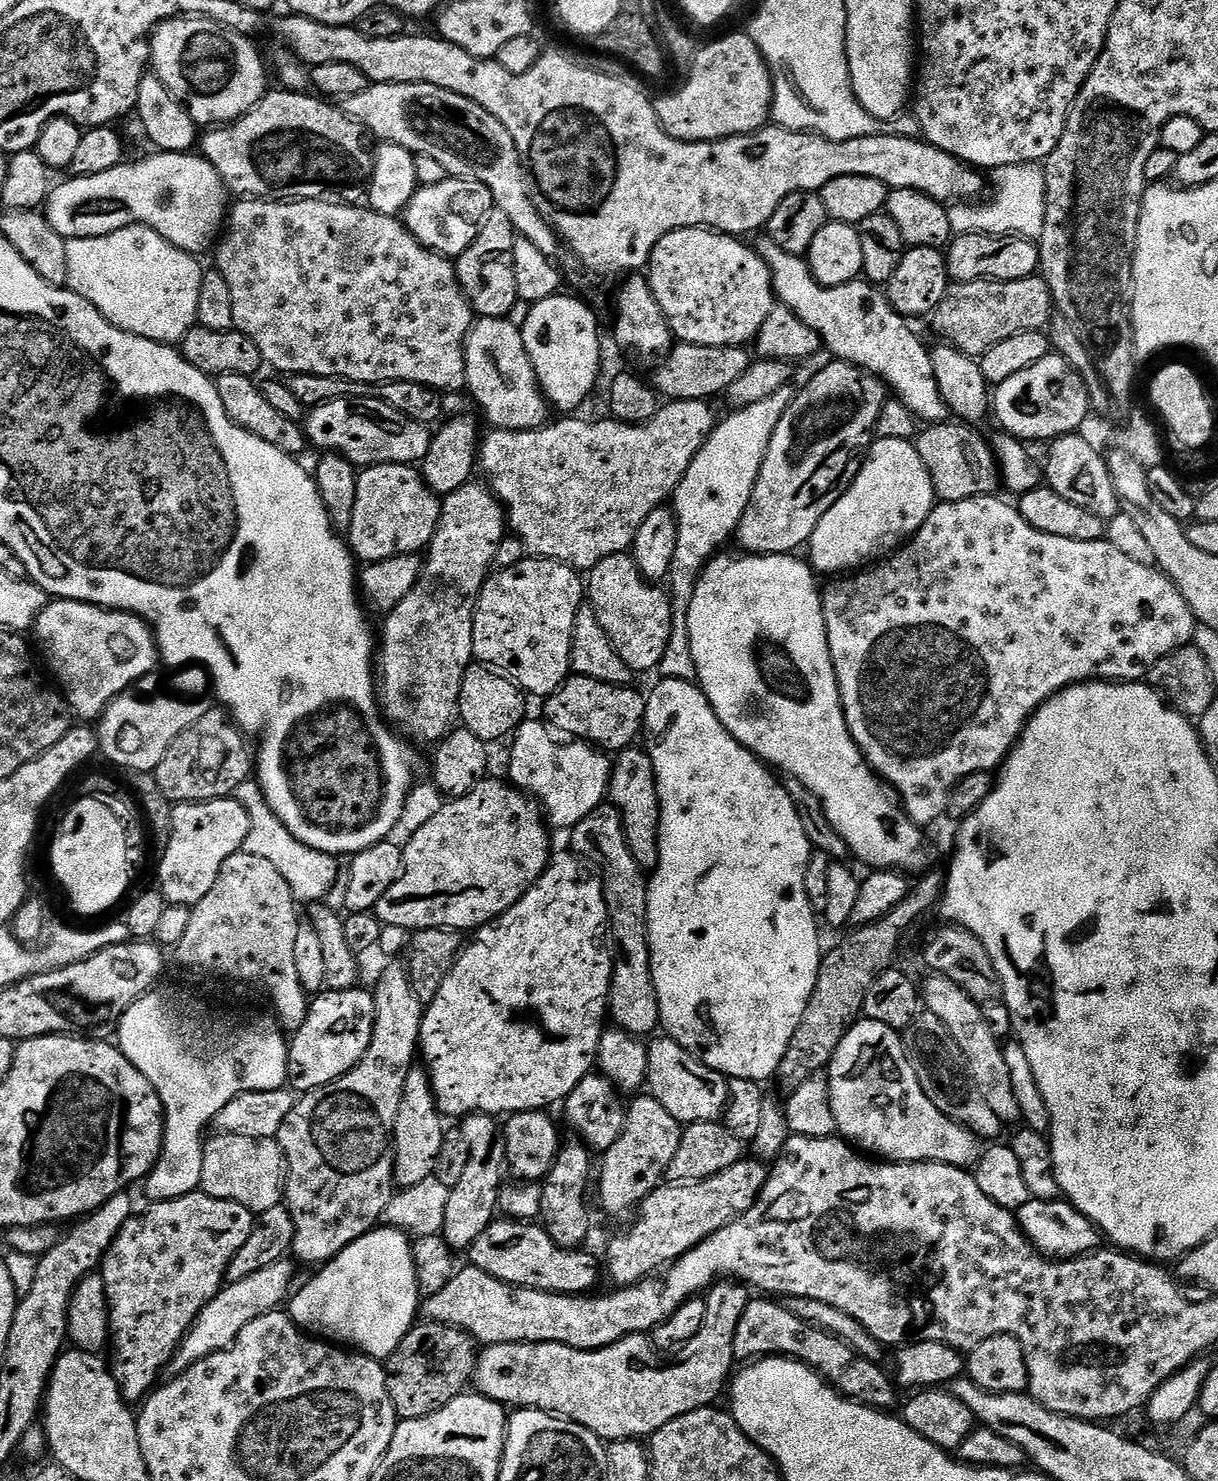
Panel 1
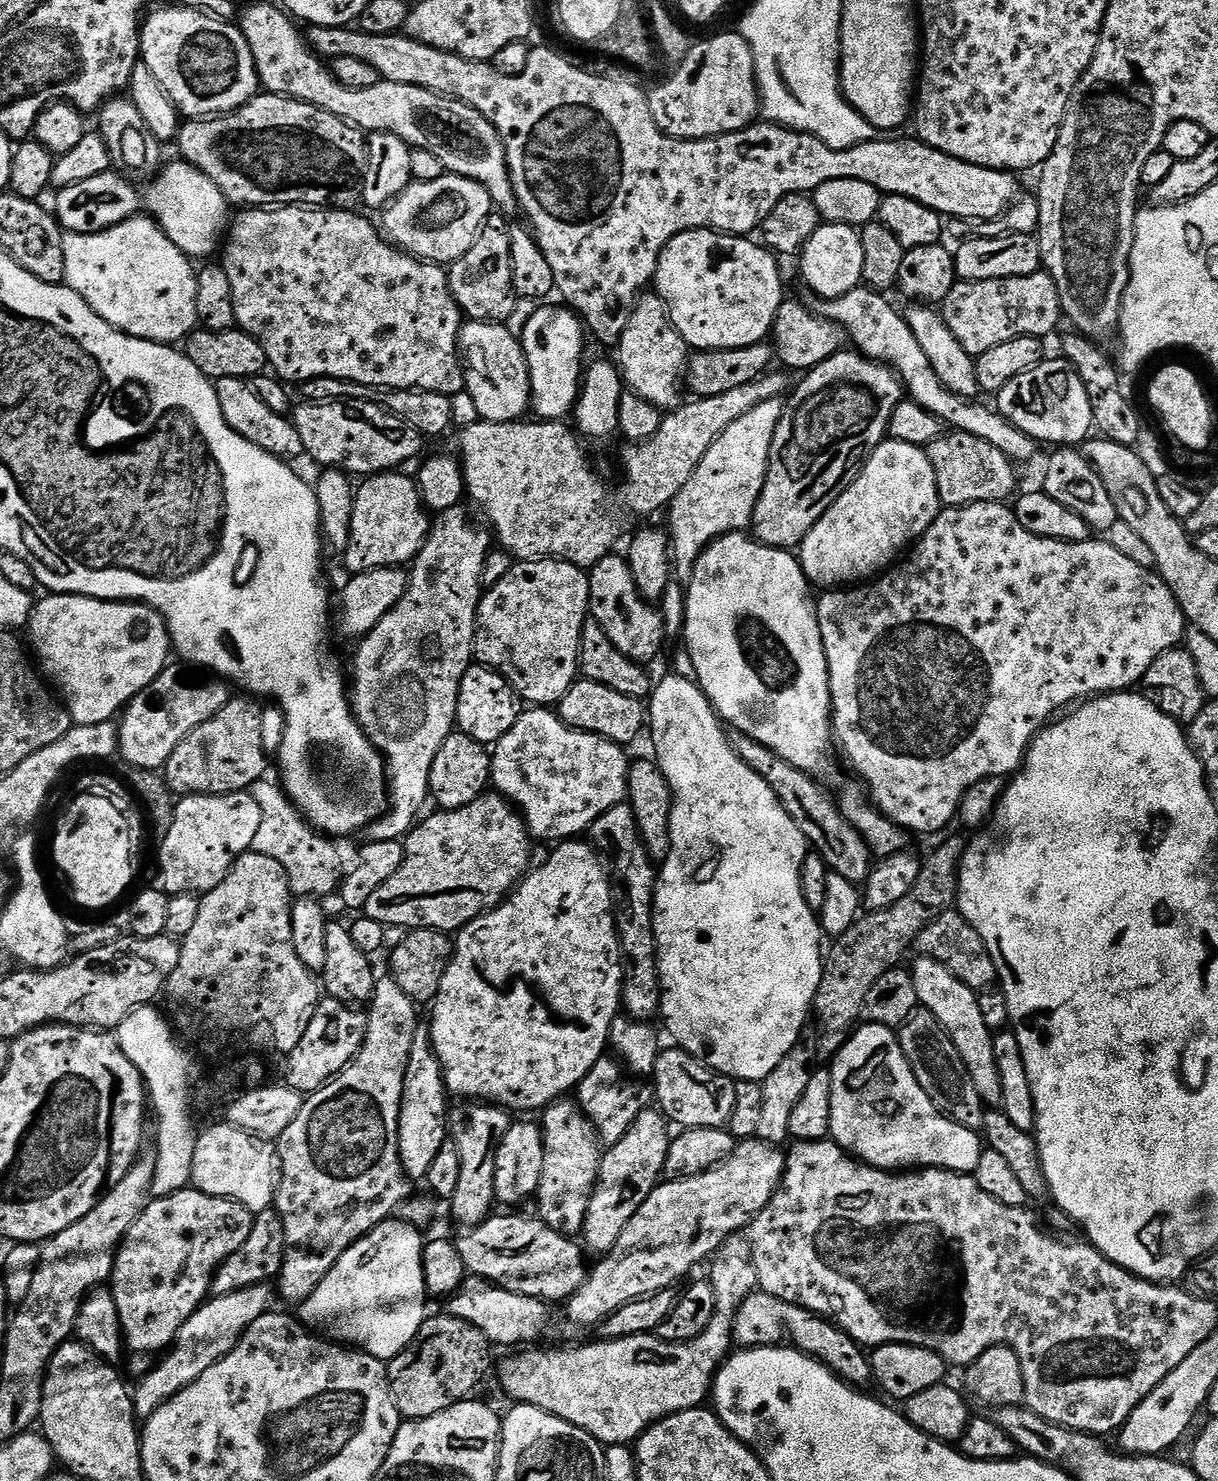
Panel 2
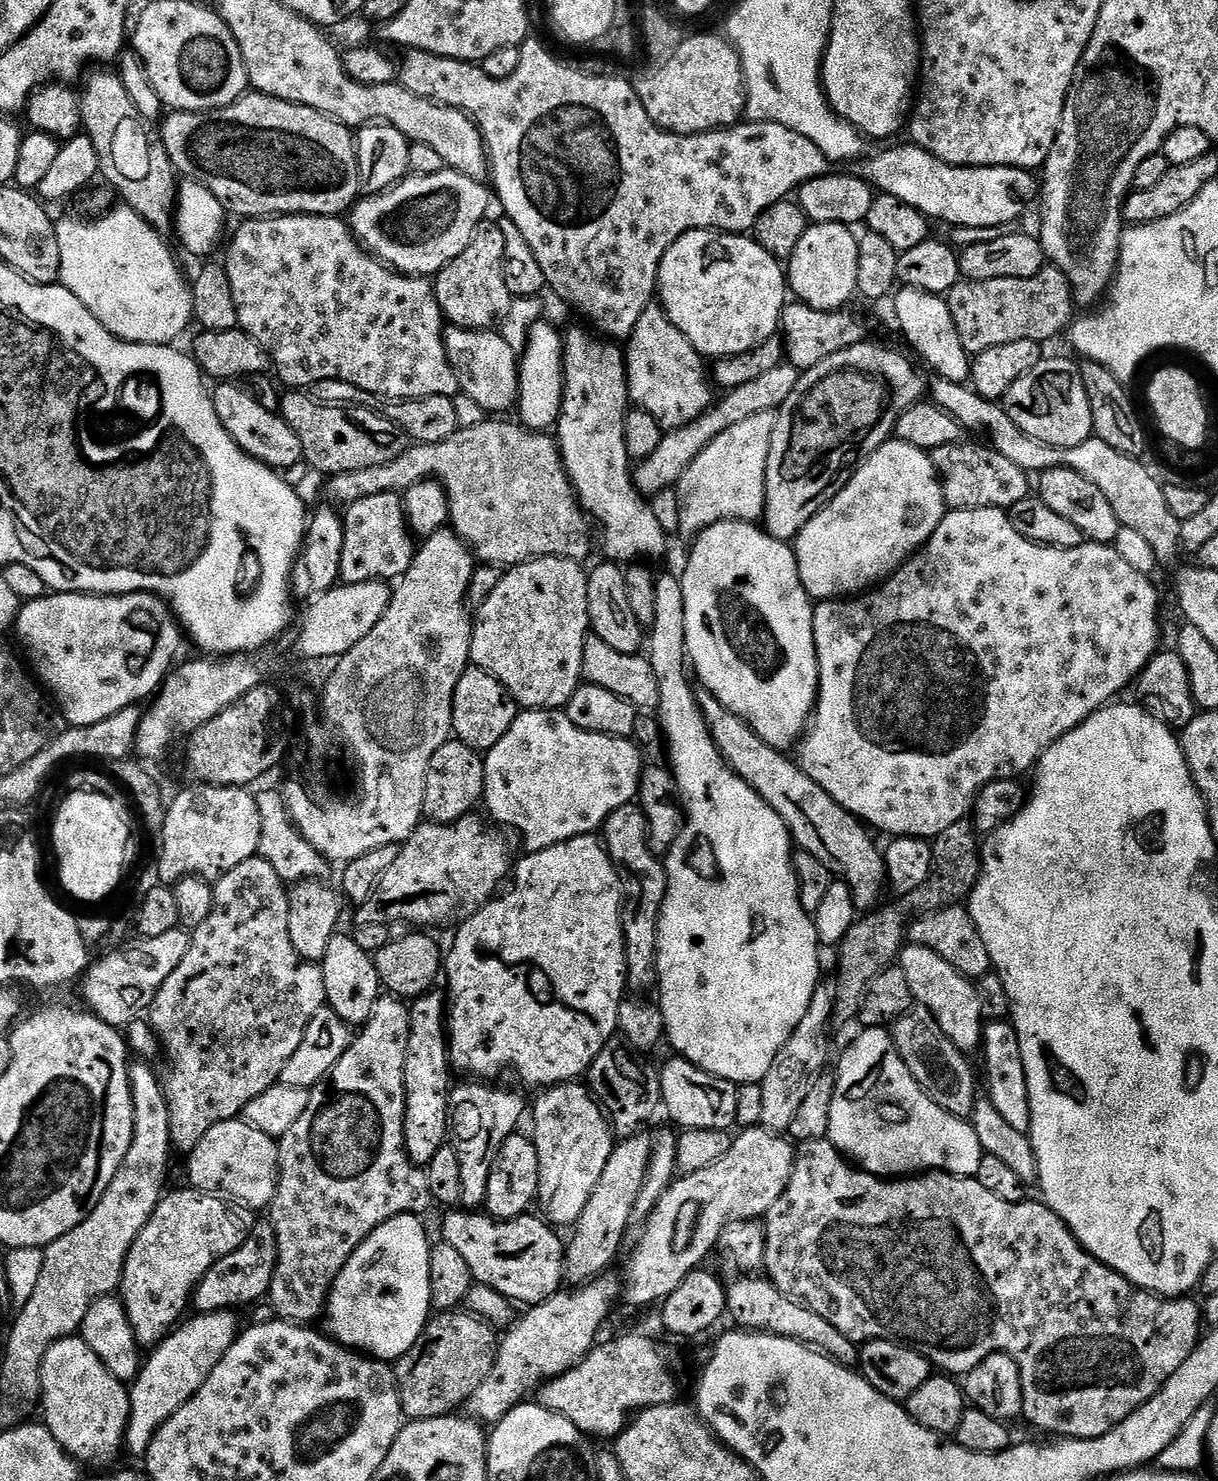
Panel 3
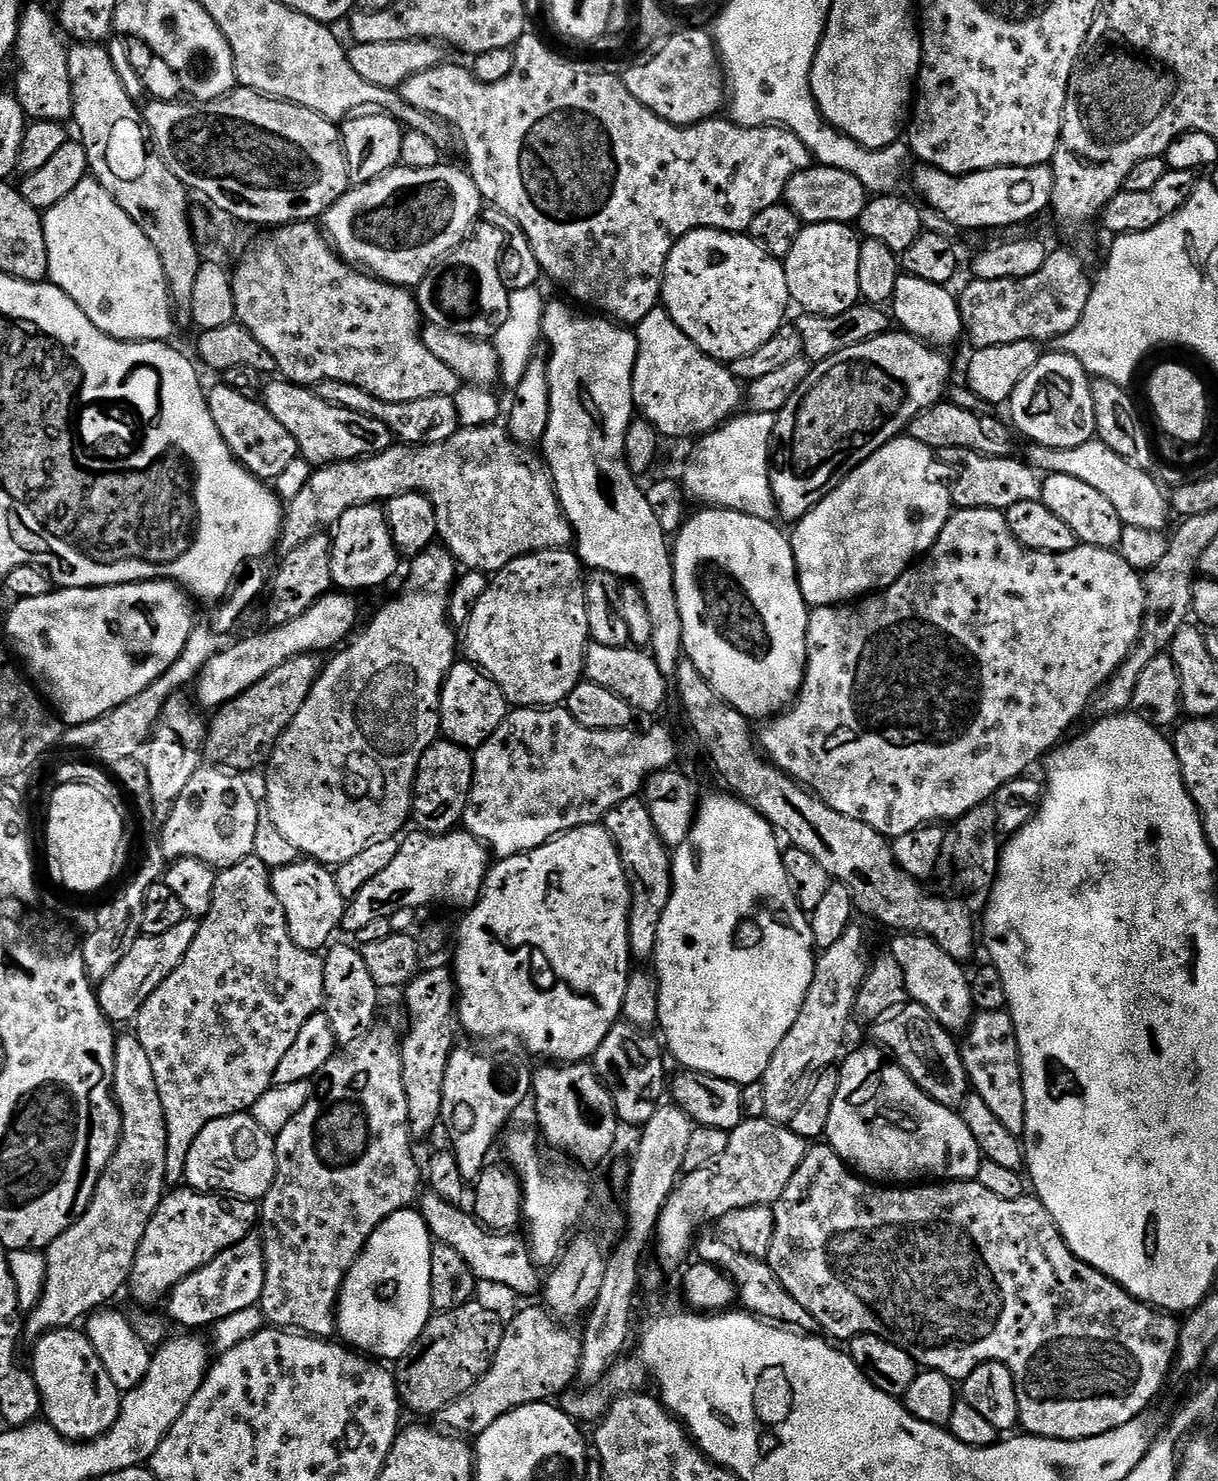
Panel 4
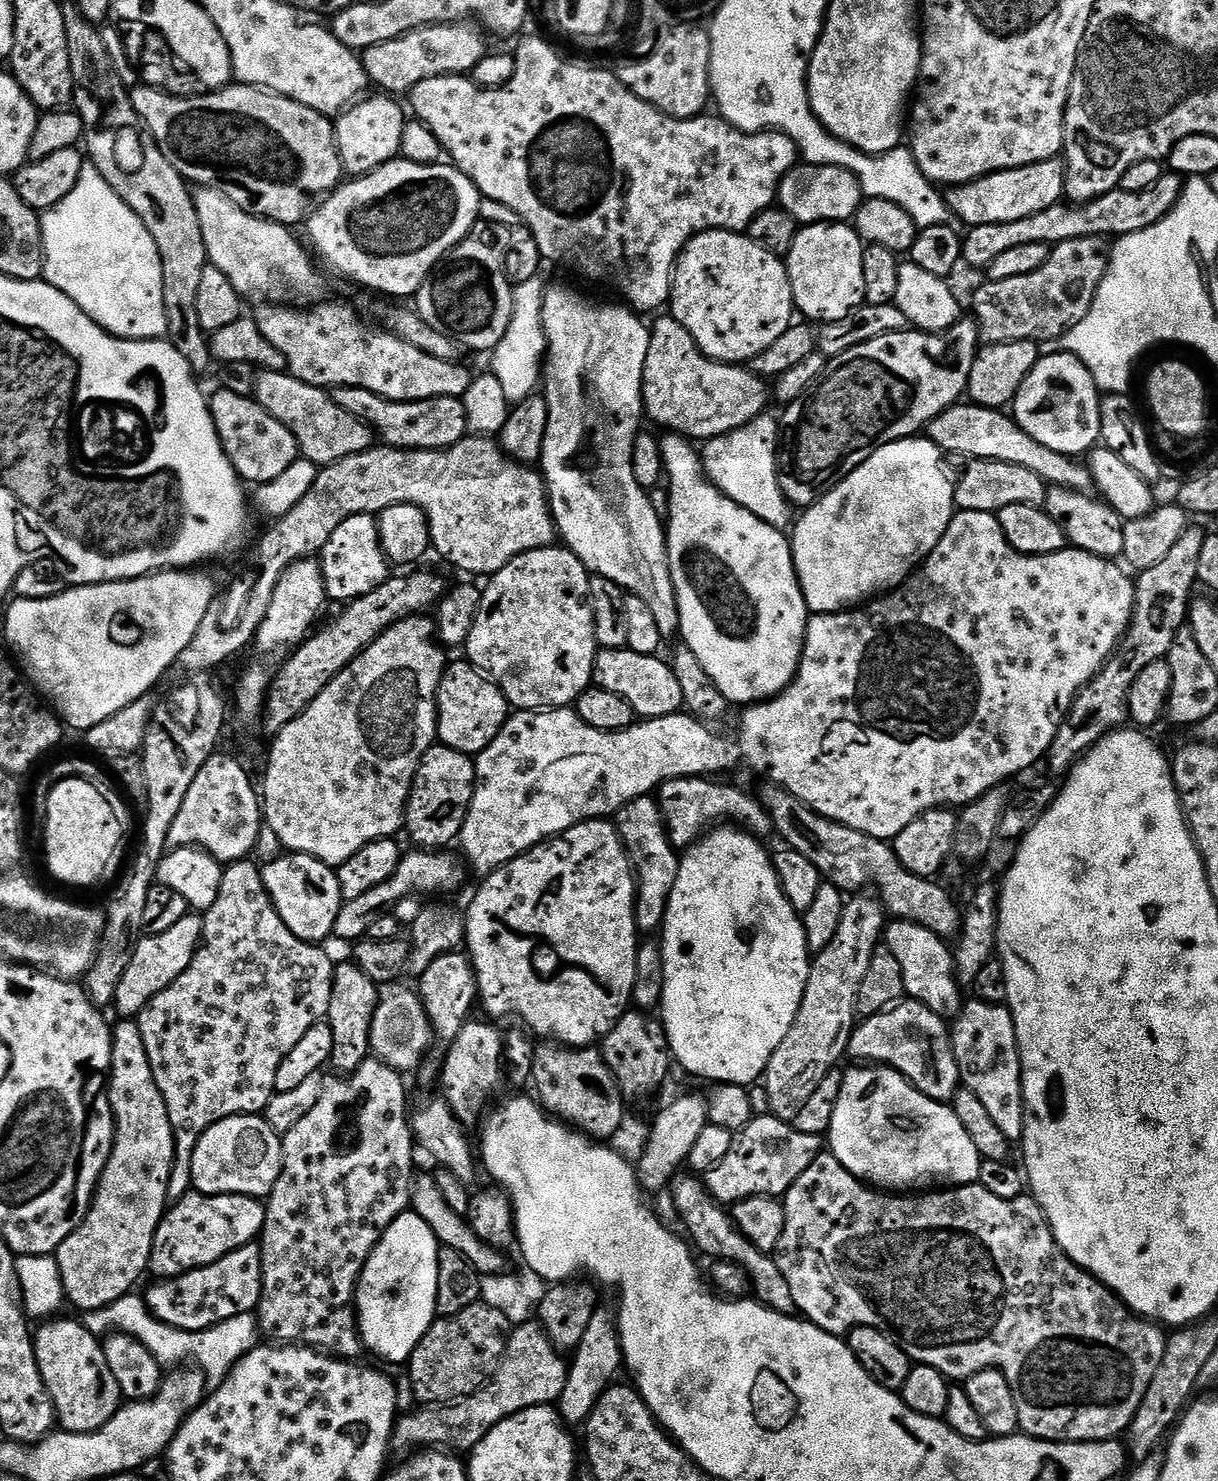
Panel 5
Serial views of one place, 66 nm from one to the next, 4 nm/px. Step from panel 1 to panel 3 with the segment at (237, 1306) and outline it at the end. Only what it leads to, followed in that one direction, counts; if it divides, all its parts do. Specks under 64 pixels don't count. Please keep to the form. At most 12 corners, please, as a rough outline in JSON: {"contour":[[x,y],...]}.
{"contour":[[237,1313],[185,1319],[128,1388],[127,1451],[210,1378],[242,1331]]}

